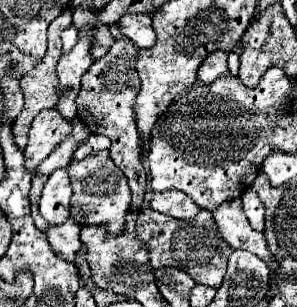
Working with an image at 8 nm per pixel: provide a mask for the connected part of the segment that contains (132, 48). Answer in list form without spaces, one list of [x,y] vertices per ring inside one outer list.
[[[111,26],[113,36],[117,42],[113,48],[83,74],[81,80],[81,92],[77,96],[77,118],[87,124],[87,128],[95,134],[105,134],[111,140],[109,154],[113,162],[121,168],[121,172],[129,180],[129,188],[133,194],[129,210],[135,212],[143,206],[143,196],[145,196],[145,184],[147,184],[147,174],[143,168],[143,142],[141,134],[135,124],[135,98],[139,92],[139,76],[135,70],[135,58],[137,58],[137,46],[127,40],[117,26]]]

